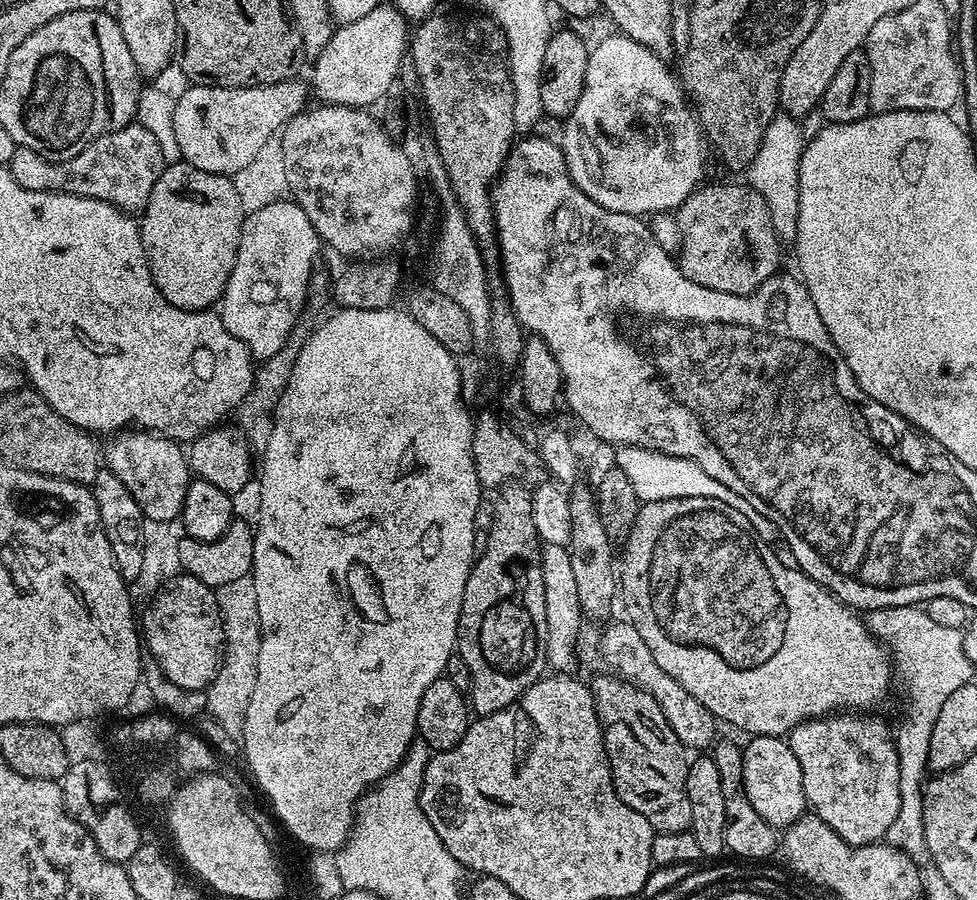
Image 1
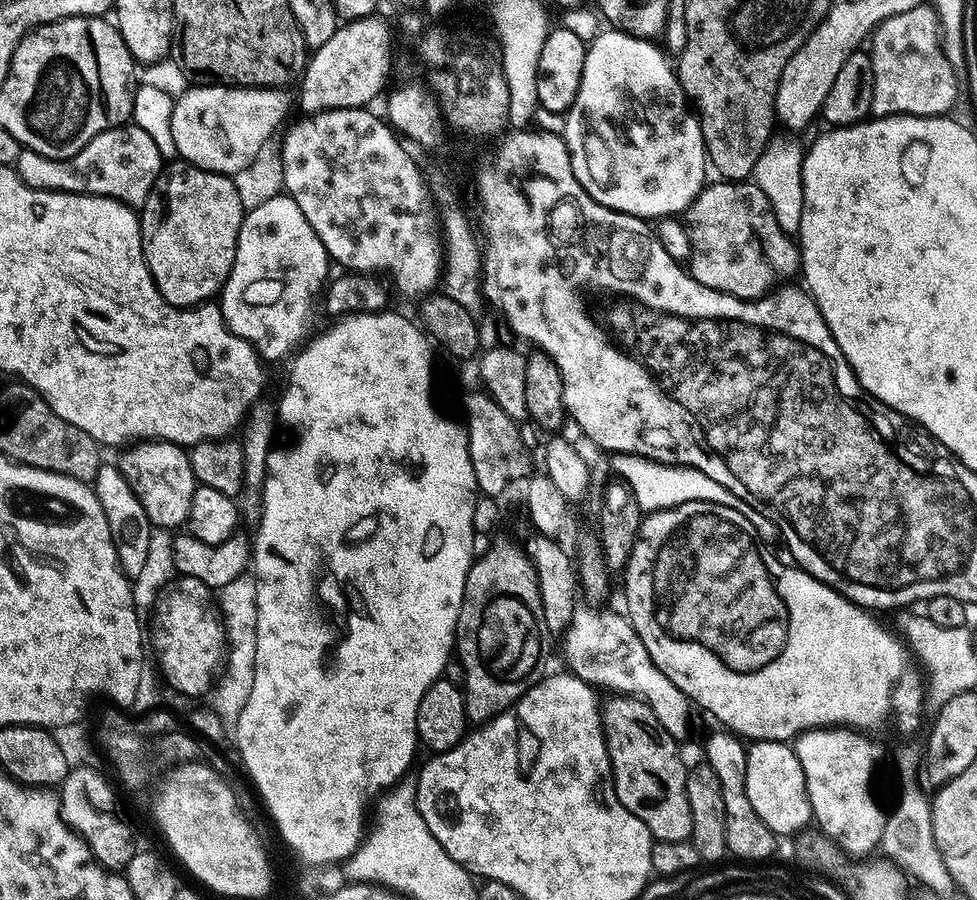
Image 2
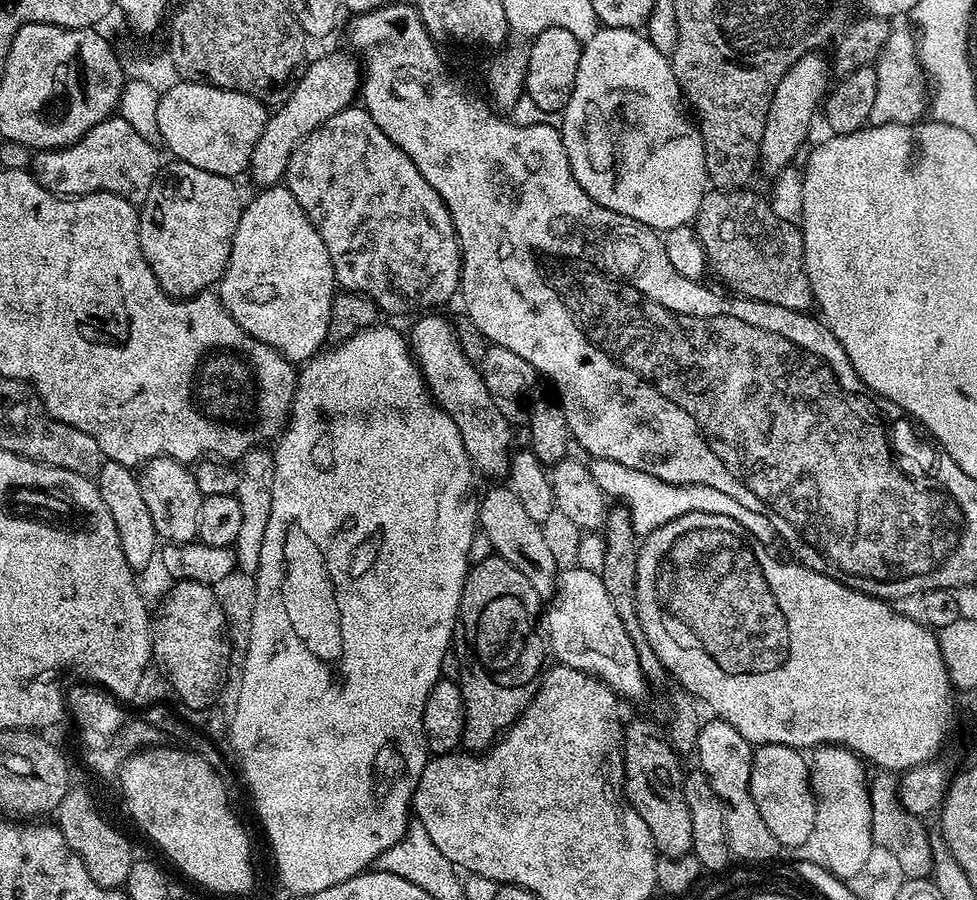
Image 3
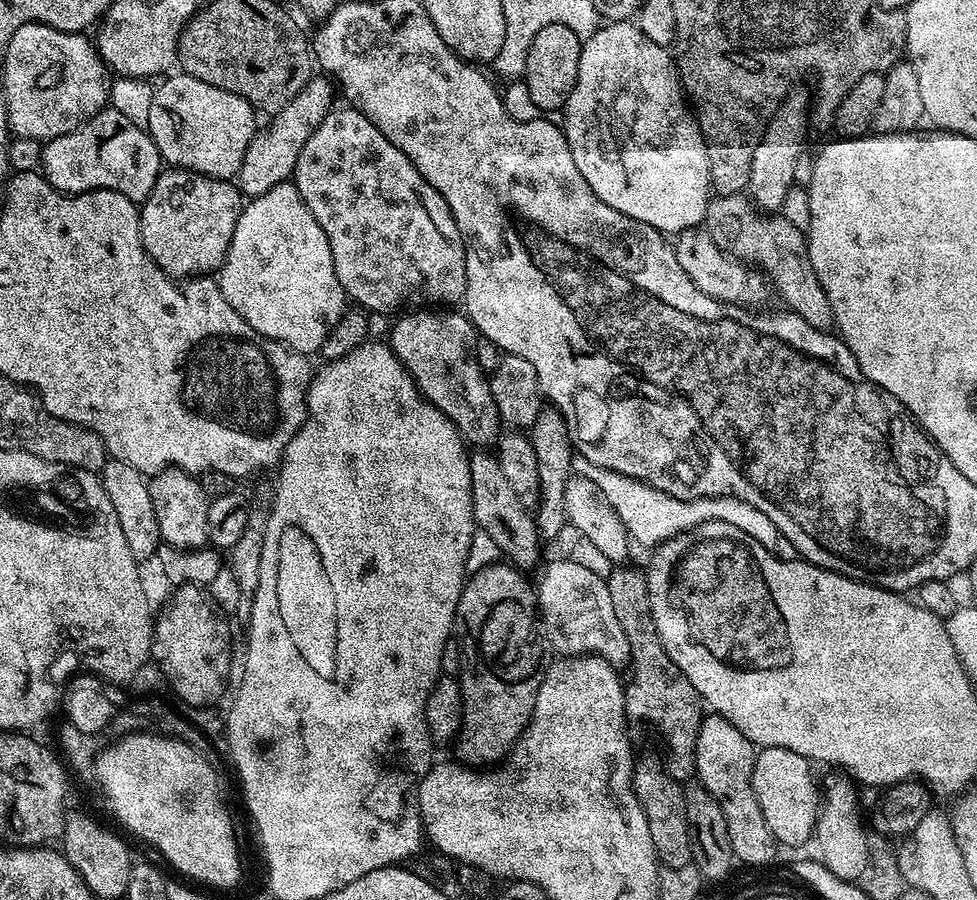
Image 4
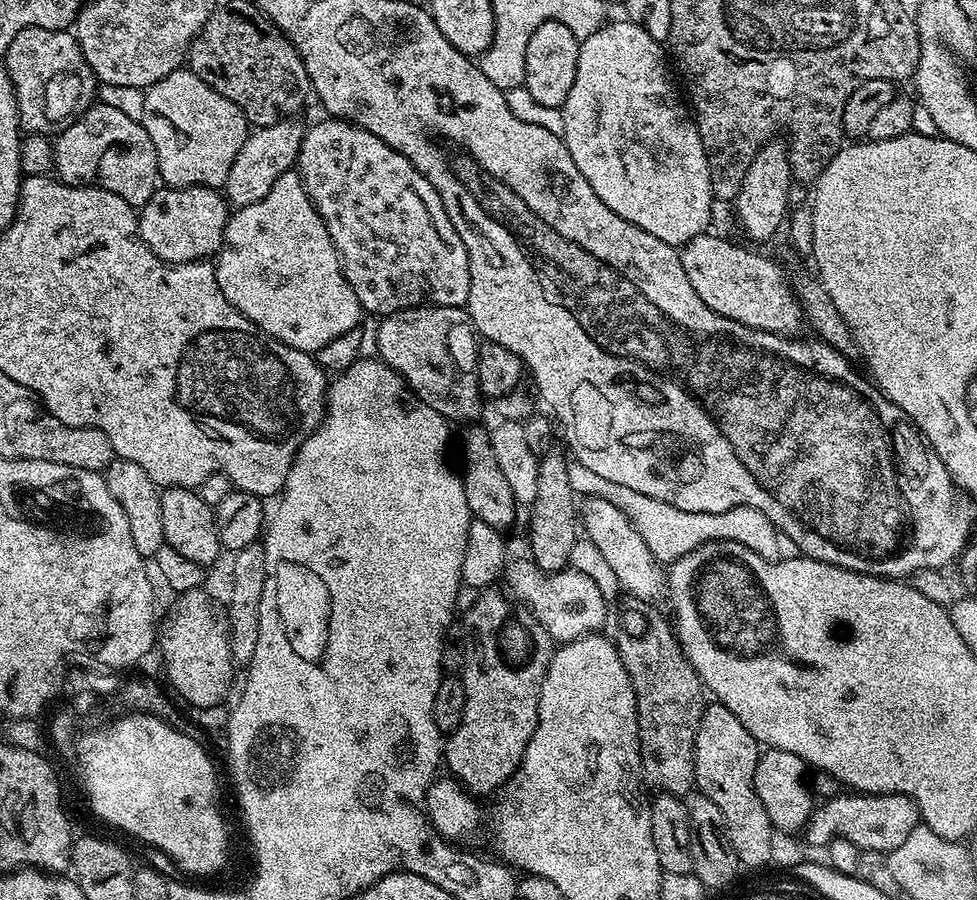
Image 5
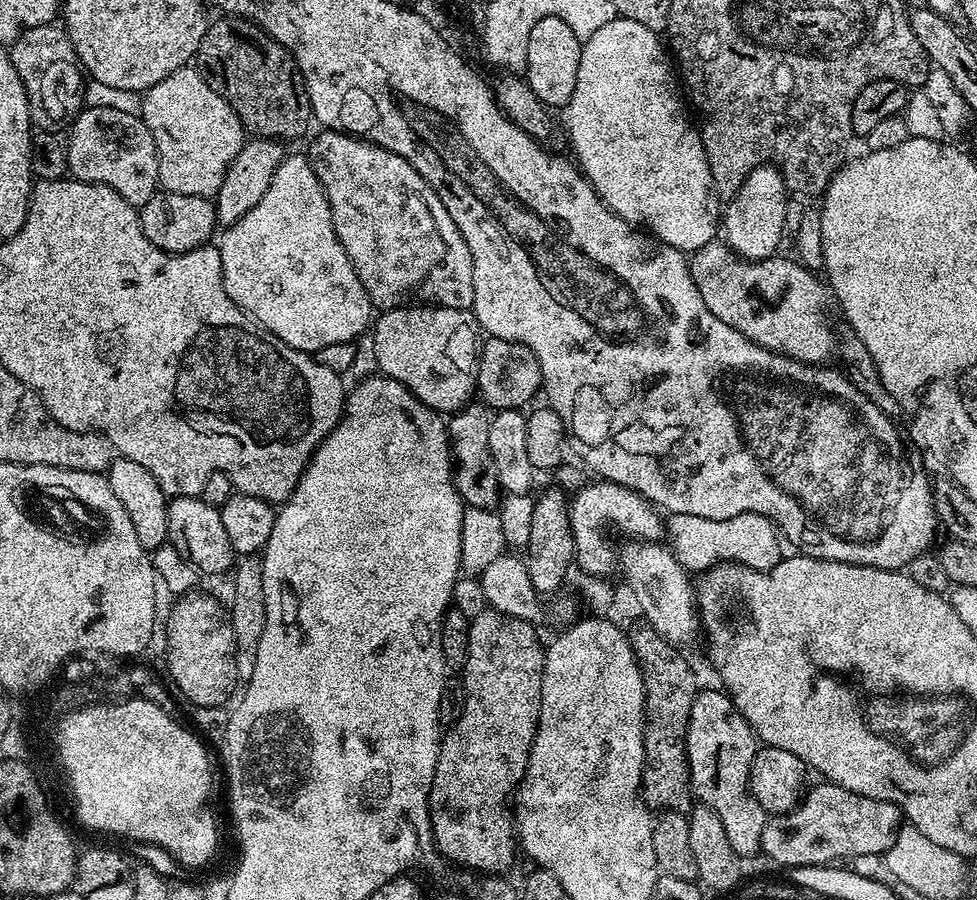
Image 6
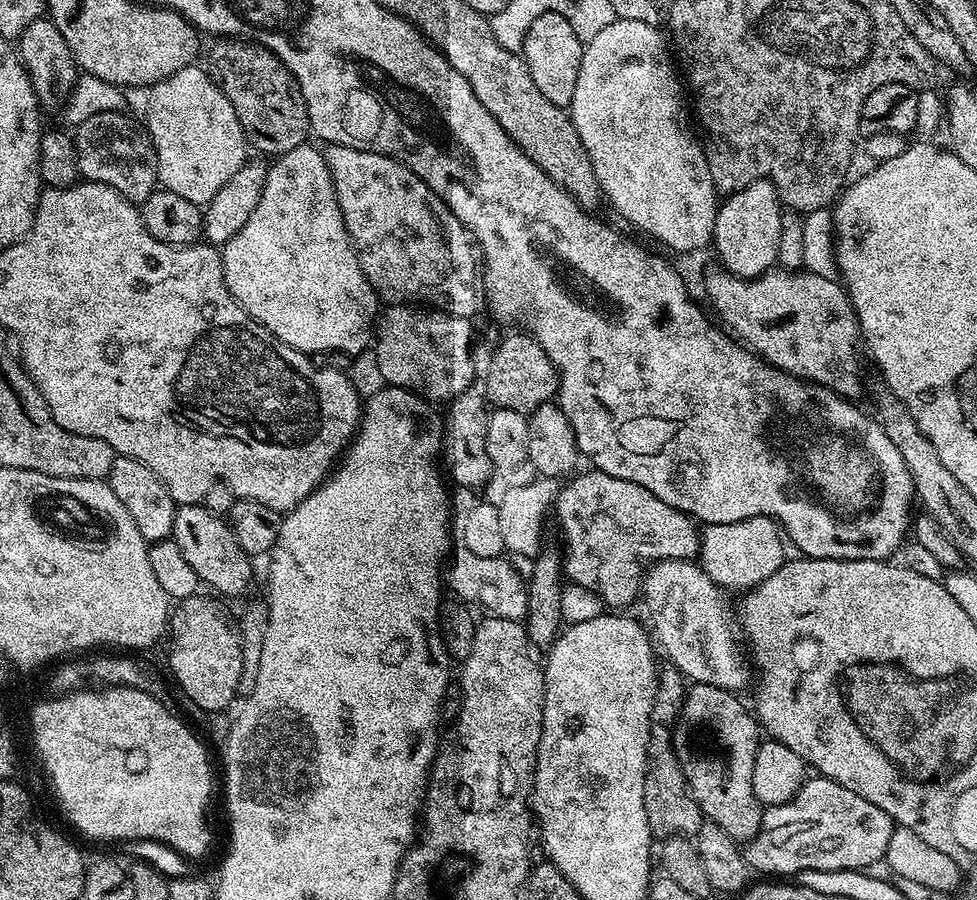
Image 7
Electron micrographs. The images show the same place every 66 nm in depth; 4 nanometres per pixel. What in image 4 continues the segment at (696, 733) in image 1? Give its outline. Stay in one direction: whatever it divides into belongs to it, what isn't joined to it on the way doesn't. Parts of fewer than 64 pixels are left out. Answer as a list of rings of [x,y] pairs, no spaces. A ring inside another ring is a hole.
[[[570,558],[552,560],[543,565],[540,588],[535,589],[539,615],[550,643],[561,657],[591,654],[601,656],[613,666],[627,665],[630,661],[630,642],[618,626],[618,617],[610,603],[610,590],[605,577],[593,574]]]

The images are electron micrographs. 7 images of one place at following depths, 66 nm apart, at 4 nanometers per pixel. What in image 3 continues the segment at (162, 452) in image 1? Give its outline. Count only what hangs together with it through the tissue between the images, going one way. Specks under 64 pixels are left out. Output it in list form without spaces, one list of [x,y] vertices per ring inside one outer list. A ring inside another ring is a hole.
[[[159,456],[139,469],[138,479],[142,499],[154,518],[154,530],[161,541],[169,544],[191,544],[198,537],[198,510],[202,510],[204,497],[189,465],[181,464],[172,456]]]

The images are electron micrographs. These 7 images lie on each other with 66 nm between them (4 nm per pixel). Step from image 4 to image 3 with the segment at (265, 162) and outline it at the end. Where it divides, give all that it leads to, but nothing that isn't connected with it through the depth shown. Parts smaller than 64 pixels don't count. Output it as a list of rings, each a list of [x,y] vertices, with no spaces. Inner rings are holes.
[[[332,52],[329,56],[324,56],[321,60],[313,59],[309,63],[308,69],[302,74],[300,81],[290,89],[288,97],[279,105],[277,112],[273,111],[264,123],[262,134],[252,151],[252,163],[250,173],[256,186],[276,186],[281,183],[288,175],[288,163],[294,154],[294,150],[306,139],[311,132],[318,130],[322,122],[326,122],[334,114],[338,114],[343,108],[349,107],[352,100],[357,99],[358,93],[362,88],[362,68],[359,63],[356,64],[348,56],[343,56],[340,52]]]

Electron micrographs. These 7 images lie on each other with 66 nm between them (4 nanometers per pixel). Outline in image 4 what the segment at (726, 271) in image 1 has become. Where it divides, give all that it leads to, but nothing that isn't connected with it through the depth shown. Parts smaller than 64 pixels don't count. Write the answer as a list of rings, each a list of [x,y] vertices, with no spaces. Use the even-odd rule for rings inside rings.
[[[743,195],[716,196],[708,201],[703,227],[723,252],[763,272],[787,311],[798,314],[798,318],[810,322],[810,326],[818,330],[829,331],[834,324],[832,307],[814,274],[805,233],[798,226],[790,226],[779,214],[760,218],[764,220],[756,220],[755,215],[752,201]]]

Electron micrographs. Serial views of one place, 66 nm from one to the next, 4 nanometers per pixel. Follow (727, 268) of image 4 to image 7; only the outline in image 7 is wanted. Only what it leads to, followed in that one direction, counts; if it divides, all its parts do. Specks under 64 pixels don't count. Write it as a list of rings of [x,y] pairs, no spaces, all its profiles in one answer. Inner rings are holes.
[[[716,266],[704,280],[708,300],[716,307],[717,314],[729,324],[727,327],[751,351],[759,354],[769,364],[800,380],[809,380],[811,384],[826,386],[839,396],[863,397],[866,392],[866,376],[860,373],[860,348],[862,352],[860,323],[856,311],[852,309],[852,299],[848,297],[843,283],[822,278],[807,270],[792,273],[780,267],[773,266],[753,280],[744,280],[732,272],[727,272],[722,266]]]

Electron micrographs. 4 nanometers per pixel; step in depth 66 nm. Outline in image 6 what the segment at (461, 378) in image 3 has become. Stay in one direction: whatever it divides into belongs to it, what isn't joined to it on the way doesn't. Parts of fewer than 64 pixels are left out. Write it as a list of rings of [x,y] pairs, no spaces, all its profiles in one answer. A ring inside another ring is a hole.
[[[404,305],[400,308],[394,308],[383,311],[373,323],[372,326],[372,352],[376,360],[376,364],[379,368],[379,373],[390,378],[394,378],[395,381],[402,382],[412,393],[415,394],[418,399],[430,406],[436,412],[441,414],[451,414],[464,408],[465,405],[471,403],[475,392],[477,391],[477,370],[479,362],[480,340],[476,338],[476,332],[478,333],[478,325],[476,322],[476,316],[473,315],[471,309],[449,309],[447,307],[438,307],[436,305]]]

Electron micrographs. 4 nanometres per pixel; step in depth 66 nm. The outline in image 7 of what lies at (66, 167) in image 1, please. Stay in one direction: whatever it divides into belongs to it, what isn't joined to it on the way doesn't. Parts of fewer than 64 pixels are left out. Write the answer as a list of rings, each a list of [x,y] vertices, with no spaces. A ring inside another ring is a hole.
[[[107,112],[106,114],[94,114],[94,118],[86,118],[86,122],[75,125],[74,139],[76,141],[76,153],[78,154],[78,170],[85,181],[93,184],[105,184],[118,194],[122,194],[133,204],[139,206],[144,203],[150,194],[157,191],[156,179],[156,151],[152,145],[152,139],[147,131],[140,128],[124,112]]]

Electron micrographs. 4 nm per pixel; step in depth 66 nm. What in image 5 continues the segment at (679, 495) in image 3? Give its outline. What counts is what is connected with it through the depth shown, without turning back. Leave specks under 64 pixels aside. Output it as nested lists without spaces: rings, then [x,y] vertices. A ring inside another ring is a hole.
[[[574,458],[569,459],[568,474],[570,486],[577,494],[597,496],[606,498],[606,502],[614,502],[614,506],[618,506],[618,510],[622,510],[622,514],[626,514],[626,518],[630,518],[630,522],[638,530],[638,534],[642,534],[642,542],[646,542],[646,546],[650,546],[656,559],[661,562],[676,560],[679,556],[685,556],[690,550],[708,544],[712,540],[737,540],[739,544],[754,550],[754,554],[758,554],[762,558],[781,559],[781,533],[776,531],[770,518],[766,518],[766,514],[753,508],[735,508],[726,510],[722,514],[698,514],[678,510],[678,506],[658,502],[658,498],[638,494],[638,490],[618,486],[618,482],[610,482],[607,478],[598,478],[598,474],[594,474],[594,470],[582,466],[582,462],[578,462]]]

